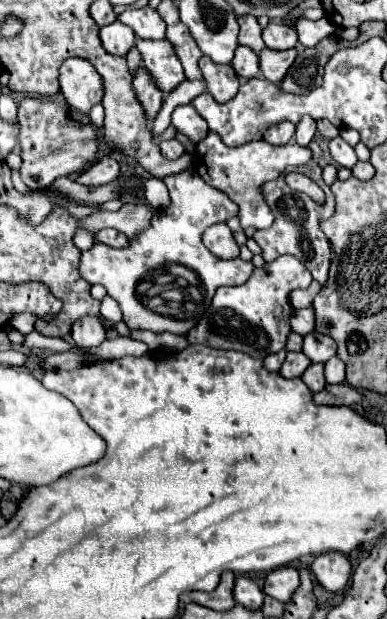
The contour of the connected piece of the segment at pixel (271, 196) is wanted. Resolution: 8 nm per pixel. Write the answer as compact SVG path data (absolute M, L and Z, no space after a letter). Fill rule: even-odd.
M282 174L280 178L268 182L264 186L264 194L266 194L266 202L270 204L276 220L274 226L270 226L268 230L258 230L254 234L254 240L262 246L264 250L264 260L276 260L278 256L284 254L292 254L296 256L310 272L312 272L312 284L306 290L294 290L290 294L290 302L292 306L298 308L312 308L312 300L316 298L316 294L320 292L320 288L326 284L328 278L328 268L330 268L330 260L332 260L332 248L328 238L324 236L324 232L320 230L320 214L324 212L322 204L316 204L314 200L310 200L306 194L302 192L294 192L288 188L288 184L284 182L286 174Z

